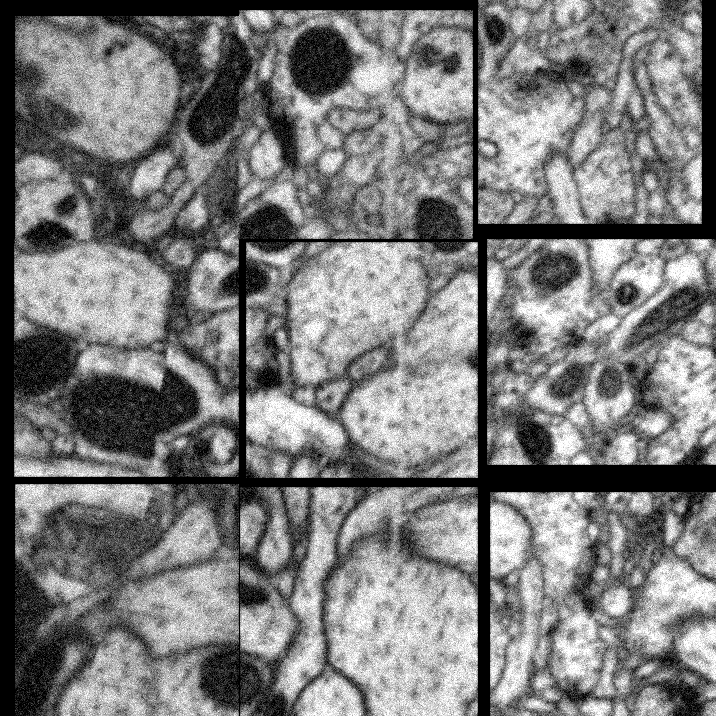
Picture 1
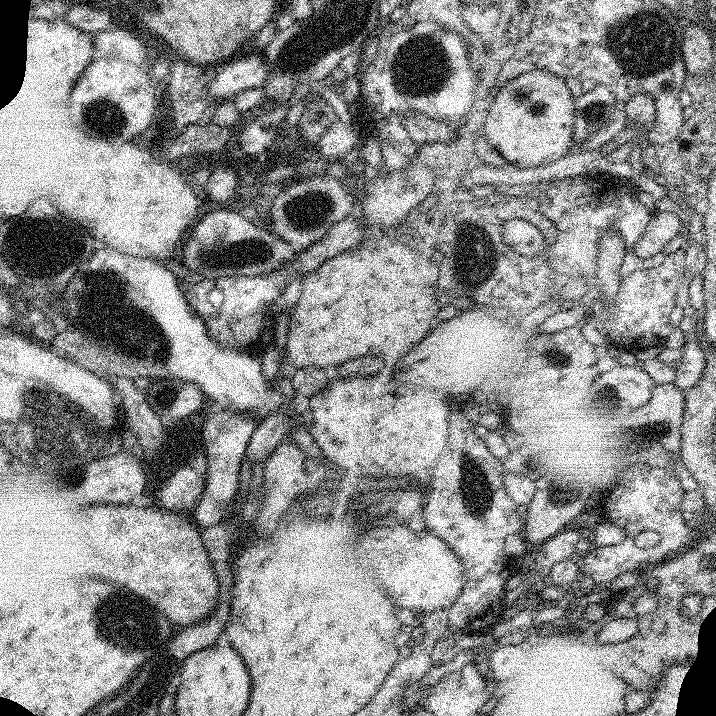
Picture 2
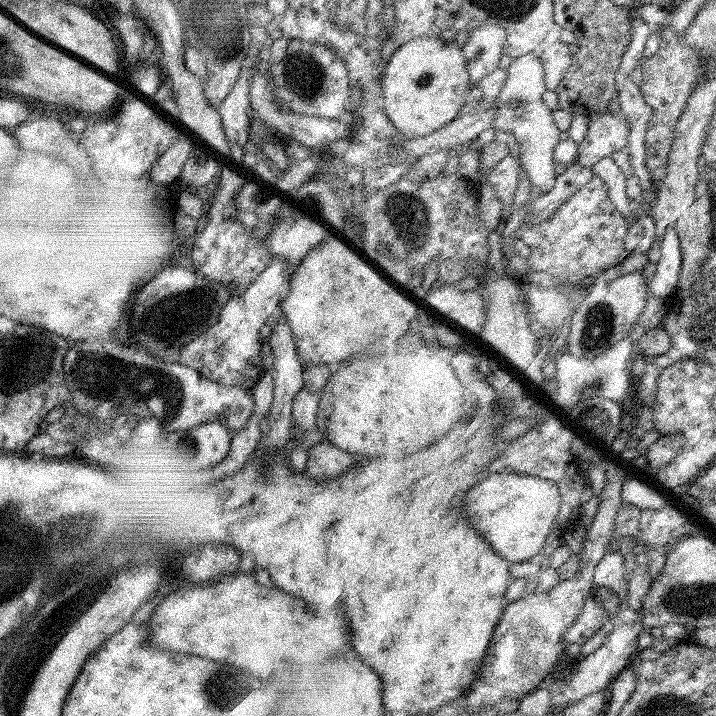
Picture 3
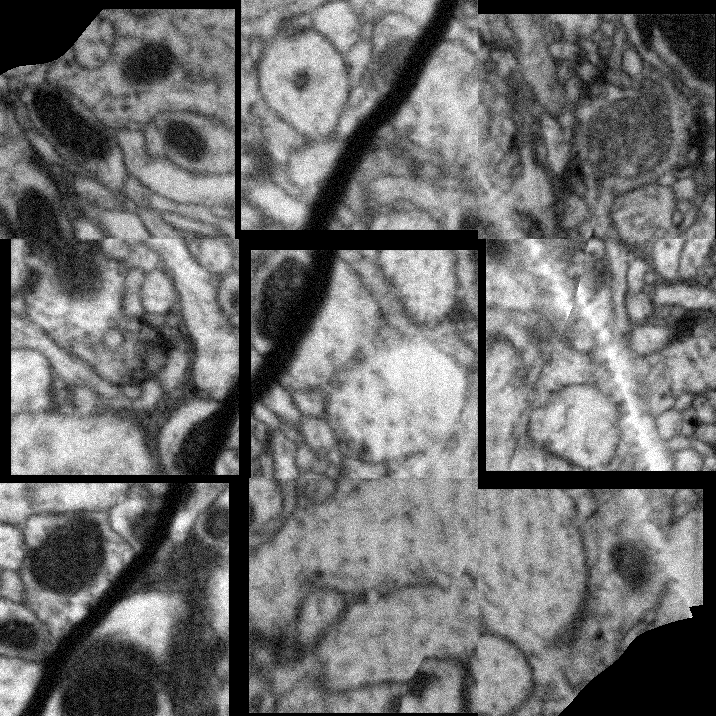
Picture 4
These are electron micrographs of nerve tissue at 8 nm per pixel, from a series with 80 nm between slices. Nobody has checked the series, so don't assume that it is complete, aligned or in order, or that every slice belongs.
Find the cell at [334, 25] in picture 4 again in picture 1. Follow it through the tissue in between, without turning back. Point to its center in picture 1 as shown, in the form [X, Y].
[529, 117]

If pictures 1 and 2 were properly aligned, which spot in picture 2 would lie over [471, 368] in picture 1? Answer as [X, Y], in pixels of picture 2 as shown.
[449, 409]

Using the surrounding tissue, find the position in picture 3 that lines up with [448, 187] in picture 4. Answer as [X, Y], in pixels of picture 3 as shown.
[515, 283]

